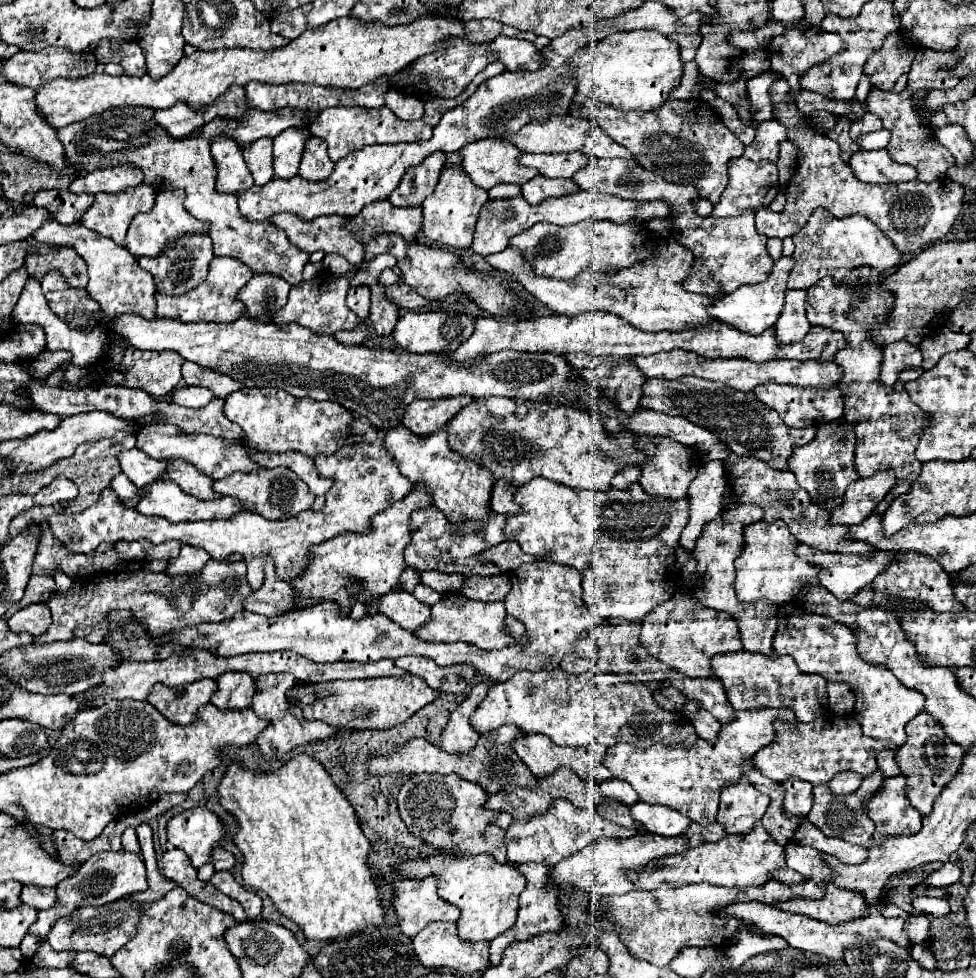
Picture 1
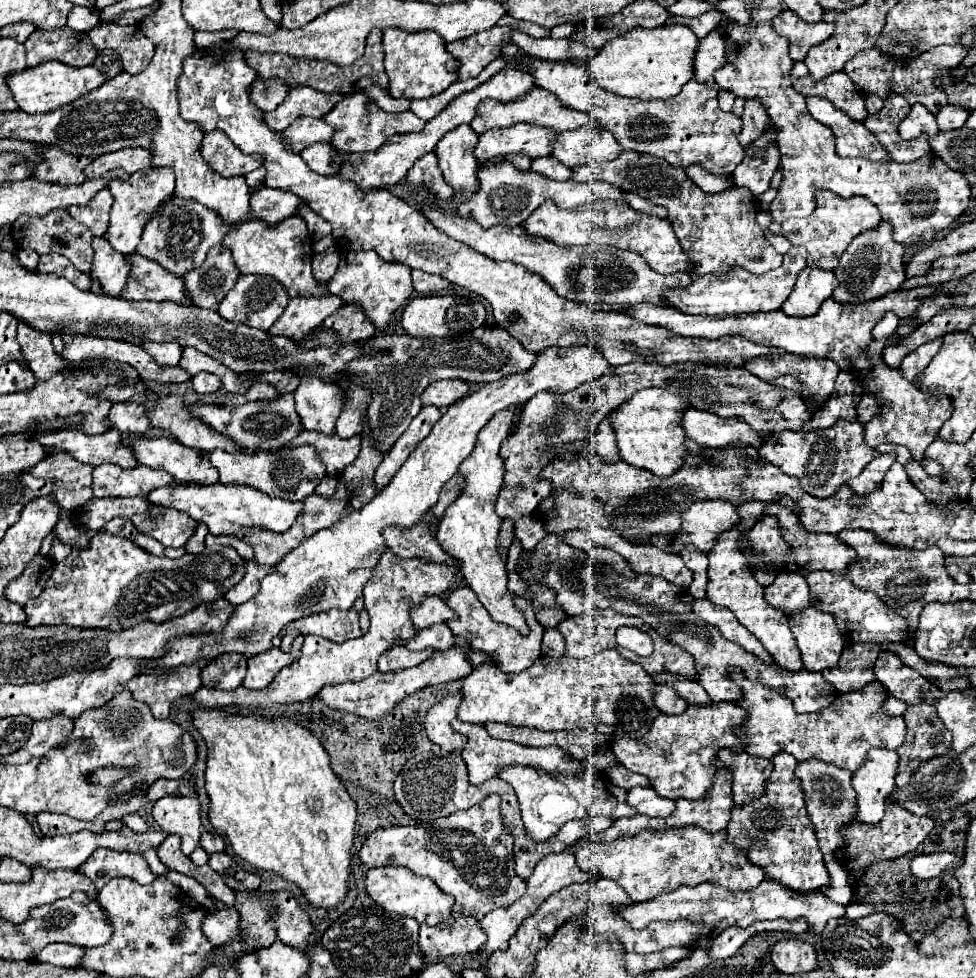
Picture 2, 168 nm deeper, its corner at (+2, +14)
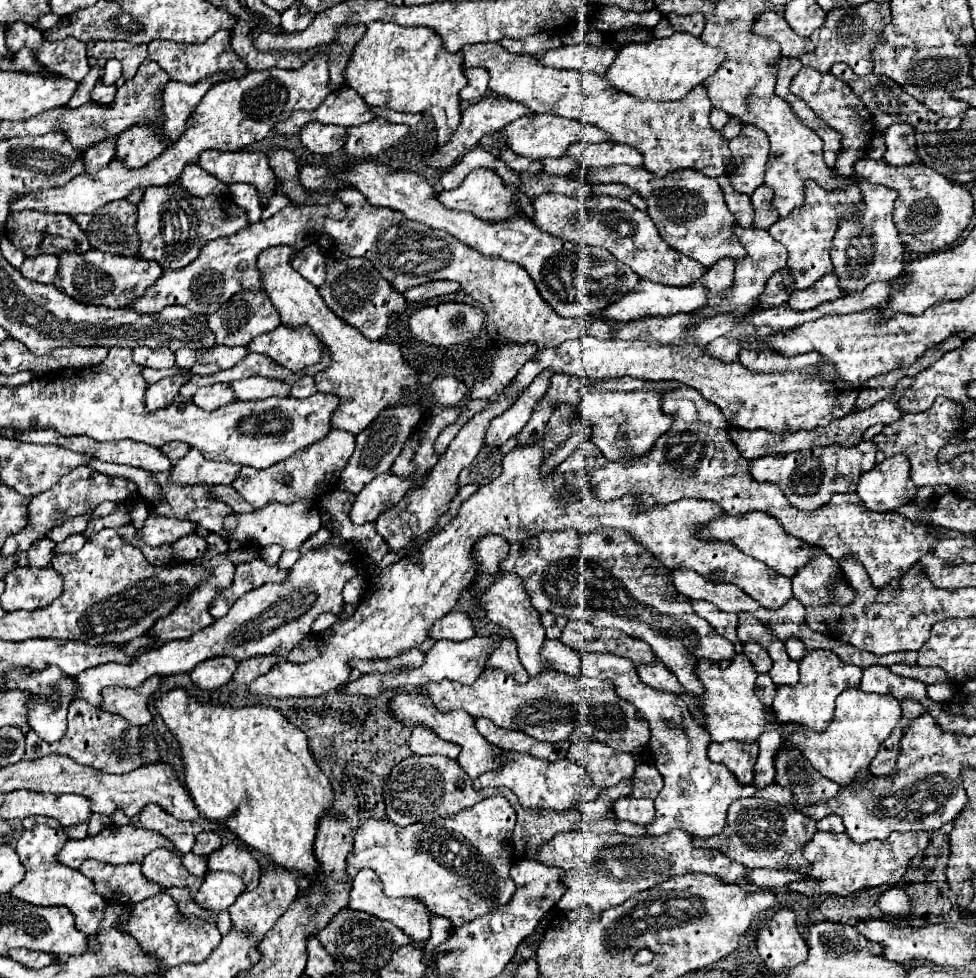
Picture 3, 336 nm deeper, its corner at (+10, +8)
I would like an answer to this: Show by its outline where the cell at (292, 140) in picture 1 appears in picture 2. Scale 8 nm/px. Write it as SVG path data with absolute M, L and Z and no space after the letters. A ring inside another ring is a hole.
M300 118L292 126L288 126L288 130L284 130L282 136L292 146L292 150L302 152L304 148L316 142L330 142L334 136L334 128L324 120Z

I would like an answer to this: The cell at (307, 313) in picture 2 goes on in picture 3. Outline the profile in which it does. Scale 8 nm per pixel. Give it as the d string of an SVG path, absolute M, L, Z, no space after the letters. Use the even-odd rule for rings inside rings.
M280 324L280 328L256 336L252 344L248 344L250 352L260 352L276 360L278 364L300 372L302 368L316 364L320 360L322 344L316 336L312 336L310 328L288 328L288 324Z

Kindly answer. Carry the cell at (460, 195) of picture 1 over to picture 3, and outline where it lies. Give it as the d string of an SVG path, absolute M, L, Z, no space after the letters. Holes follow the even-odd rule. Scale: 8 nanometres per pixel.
M370 22L366 28L366 34L356 44L344 70L348 86L354 88L370 106L386 106L396 112L428 110L434 116L438 130L436 144L446 144L462 118L458 106L458 92L466 86L462 54L446 52L440 36L432 28L404 28L384 22Z

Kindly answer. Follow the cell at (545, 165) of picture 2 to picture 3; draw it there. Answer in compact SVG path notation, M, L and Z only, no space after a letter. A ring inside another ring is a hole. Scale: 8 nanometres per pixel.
M560 156L560 158L548 158L548 160L542 160L542 170L546 174L552 174L552 176L570 176L570 172L574 170L576 162L568 156Z

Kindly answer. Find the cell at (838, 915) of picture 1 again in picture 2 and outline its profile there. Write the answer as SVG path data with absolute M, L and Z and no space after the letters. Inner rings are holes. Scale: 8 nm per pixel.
M786 752L776 754L772 758L774 770L766 780L766 792L748 804L734 804L730 808L730 822L728 822L728 836L726 840L734 844L738 850L744 850L748 860L760 868L764 868L766 878L786 884L796 892L814 892L828 884L828 870L822 860L822 852L818 850L818 842L814 836L814 826L806 814L804 806L804 792L794 778L796 758ZM762 840L766 842L764 848L752 850L752 842Z

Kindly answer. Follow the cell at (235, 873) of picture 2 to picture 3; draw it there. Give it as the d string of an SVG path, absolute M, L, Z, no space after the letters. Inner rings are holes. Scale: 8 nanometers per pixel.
M226 844L208 856L208 872L232 872L244 880L246 890L254 890L260 882L260 866L248 850Z

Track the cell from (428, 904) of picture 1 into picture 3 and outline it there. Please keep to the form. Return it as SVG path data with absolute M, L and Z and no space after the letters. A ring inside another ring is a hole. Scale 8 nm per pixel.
M358 870L352 878L352 890L350 890L350 904L352 910L362 910L362 912L370 912L376 918L388 920L392 924L396 924L400 930L404 930L404 934L408 934L412 940L416 942L424 942L430 938L430 912L428 908L424 908L424 904L420 904L420 900L400 900L400 898L388 898L382 892L382 884L380 878L376 876L374 870Z

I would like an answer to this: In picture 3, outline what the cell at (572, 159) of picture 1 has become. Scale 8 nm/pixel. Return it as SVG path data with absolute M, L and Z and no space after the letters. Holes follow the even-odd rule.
M576 142L566 148L566 156L576 160L578 166L586 168L610 168L616 164L642 166L642 156L634 148L616 142L600 142L600 144Z

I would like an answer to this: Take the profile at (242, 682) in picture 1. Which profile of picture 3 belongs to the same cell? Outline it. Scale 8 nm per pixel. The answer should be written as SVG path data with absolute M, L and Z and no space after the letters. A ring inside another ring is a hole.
M216 656L210 660L204 660L202 664L196 666L196 670L190 674L194 686L198 686L200 690L218 690L222 688L232 674L236 672L238 662L226 656Z

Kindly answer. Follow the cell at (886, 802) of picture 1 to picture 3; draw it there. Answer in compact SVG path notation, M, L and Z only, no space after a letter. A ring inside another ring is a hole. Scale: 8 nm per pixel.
M816 832L808 846L804 848L804 858L812 862L812 868L800 870L818 882L794 882L788 886L792 892L802 892L806 896L814 894L836 894L846 896L850 892L878 886L878 884L896 884L906 872L910 860L928 846L930 832L892 832L886 840L872 840L864 844L852 842L852 838L842 832Z

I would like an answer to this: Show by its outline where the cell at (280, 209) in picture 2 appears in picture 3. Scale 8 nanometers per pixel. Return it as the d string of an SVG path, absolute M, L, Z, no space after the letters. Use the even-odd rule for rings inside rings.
M168 184L164 188L152 186L144 192L142 202L138 204L138 256L158 262L164 270L178 270L190 264L210 240L236 234L248 224L250 222L244 208L232 200L220 200L216 196L196 198L178 184Z

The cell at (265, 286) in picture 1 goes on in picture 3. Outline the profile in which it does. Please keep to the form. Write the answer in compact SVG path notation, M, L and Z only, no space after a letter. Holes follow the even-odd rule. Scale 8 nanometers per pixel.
M238 292L218 312L208 316L208 326L214 332L216 342L224 346L248 346L252 338L274 330L278 324L280 316L264 292Z

